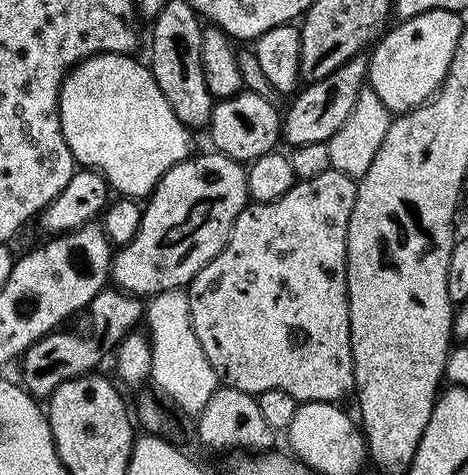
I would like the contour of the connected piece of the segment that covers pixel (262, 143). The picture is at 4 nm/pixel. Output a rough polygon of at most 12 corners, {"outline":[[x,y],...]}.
{"outline":[[248,90],[217,100],[216,151],[251,162],[283,136],[278,105]]}

